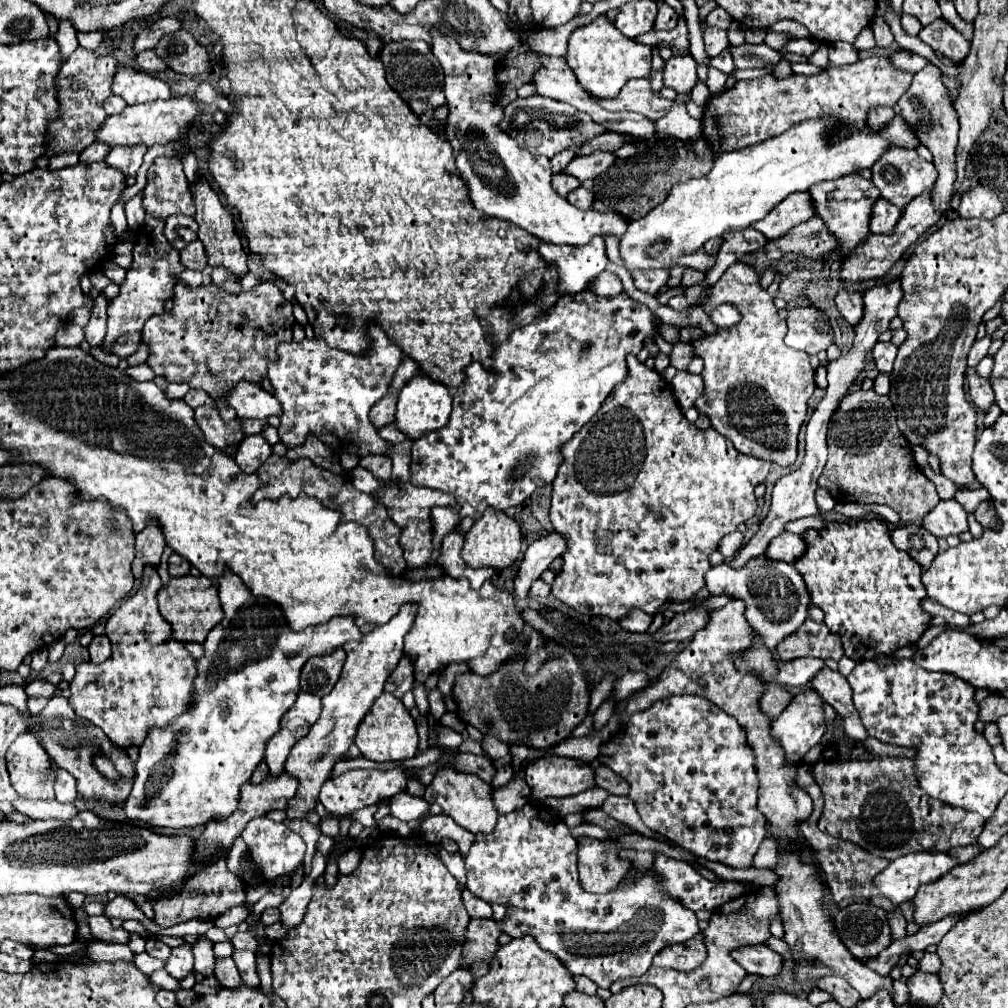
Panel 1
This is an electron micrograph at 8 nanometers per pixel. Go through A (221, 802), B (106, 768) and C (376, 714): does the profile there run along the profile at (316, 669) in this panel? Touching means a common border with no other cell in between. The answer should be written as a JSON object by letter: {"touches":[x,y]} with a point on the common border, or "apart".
{"A":{"touches":[309,658]},"B":"apart","C":"apart"}

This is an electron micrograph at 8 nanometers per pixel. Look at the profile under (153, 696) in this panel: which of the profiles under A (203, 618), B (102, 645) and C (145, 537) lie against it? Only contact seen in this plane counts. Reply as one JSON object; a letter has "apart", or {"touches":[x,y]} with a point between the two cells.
{"A":{"touches":[164,617]},"B":{"touches":[110,652]},"C":{"touches":[143,568]}}

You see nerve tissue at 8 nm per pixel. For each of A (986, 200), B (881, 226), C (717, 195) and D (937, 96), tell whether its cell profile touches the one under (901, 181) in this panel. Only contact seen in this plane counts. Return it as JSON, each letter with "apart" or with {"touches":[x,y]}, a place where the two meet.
{"A":"apart","B":{"touches":[891,202]},"C":{"touches":[887,148]},"D":{"touches":[937,173]}}

